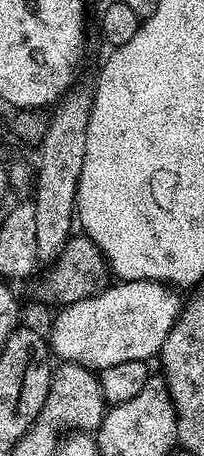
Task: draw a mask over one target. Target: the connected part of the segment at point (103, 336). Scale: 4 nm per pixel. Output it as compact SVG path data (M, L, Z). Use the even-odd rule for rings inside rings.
M128 279L116 284L93 297L73 301L56 310L59 312L51 323L51 335L49 331L49 346L56 360L85 365L98 373L124 361L151 361L158 356L161 345L165 345L165 337L169 337L184 307L184 300L179 300L180 292L166 283L154 283L152 279Z

